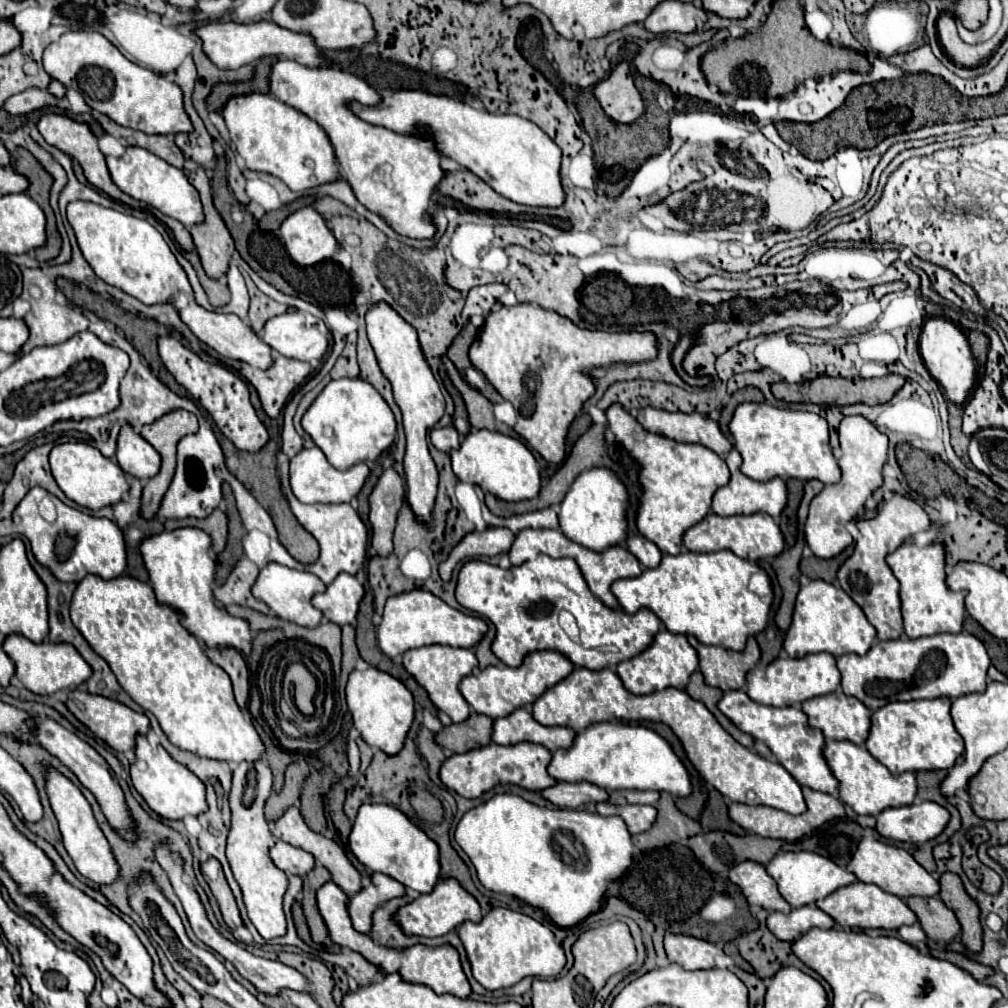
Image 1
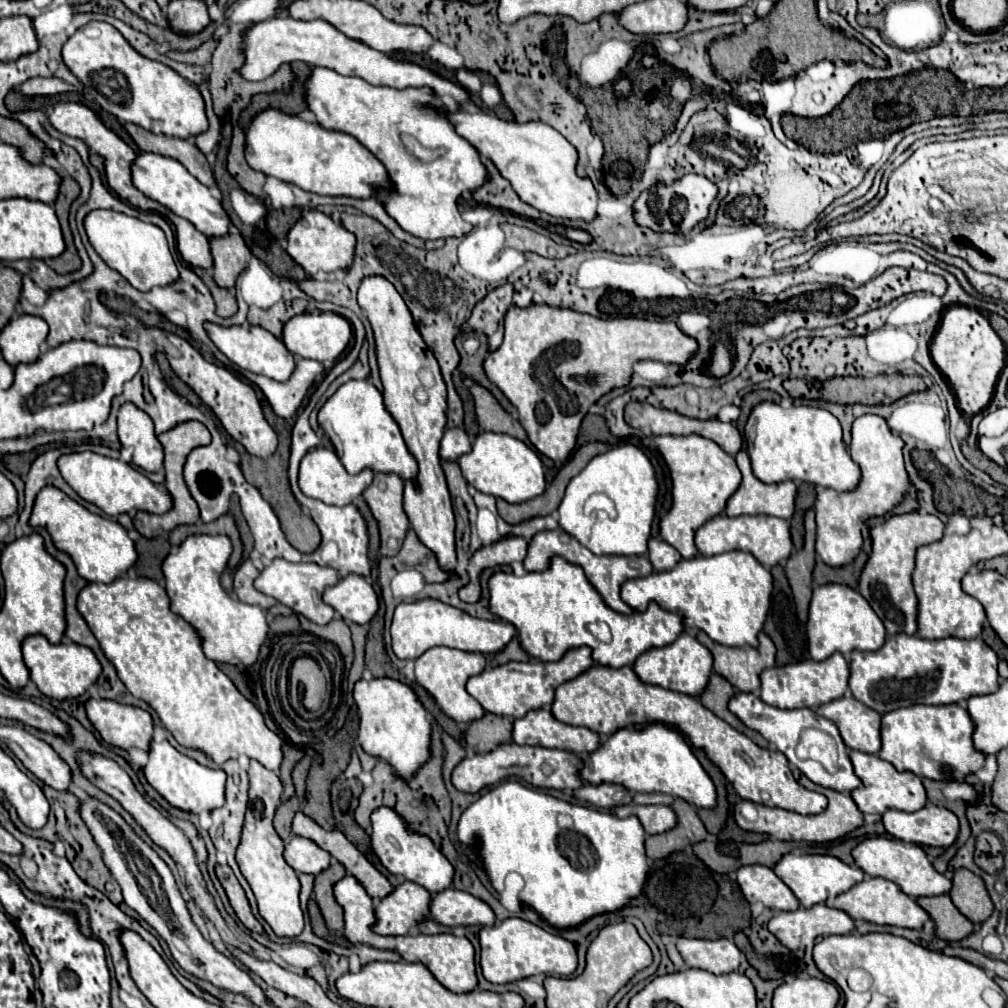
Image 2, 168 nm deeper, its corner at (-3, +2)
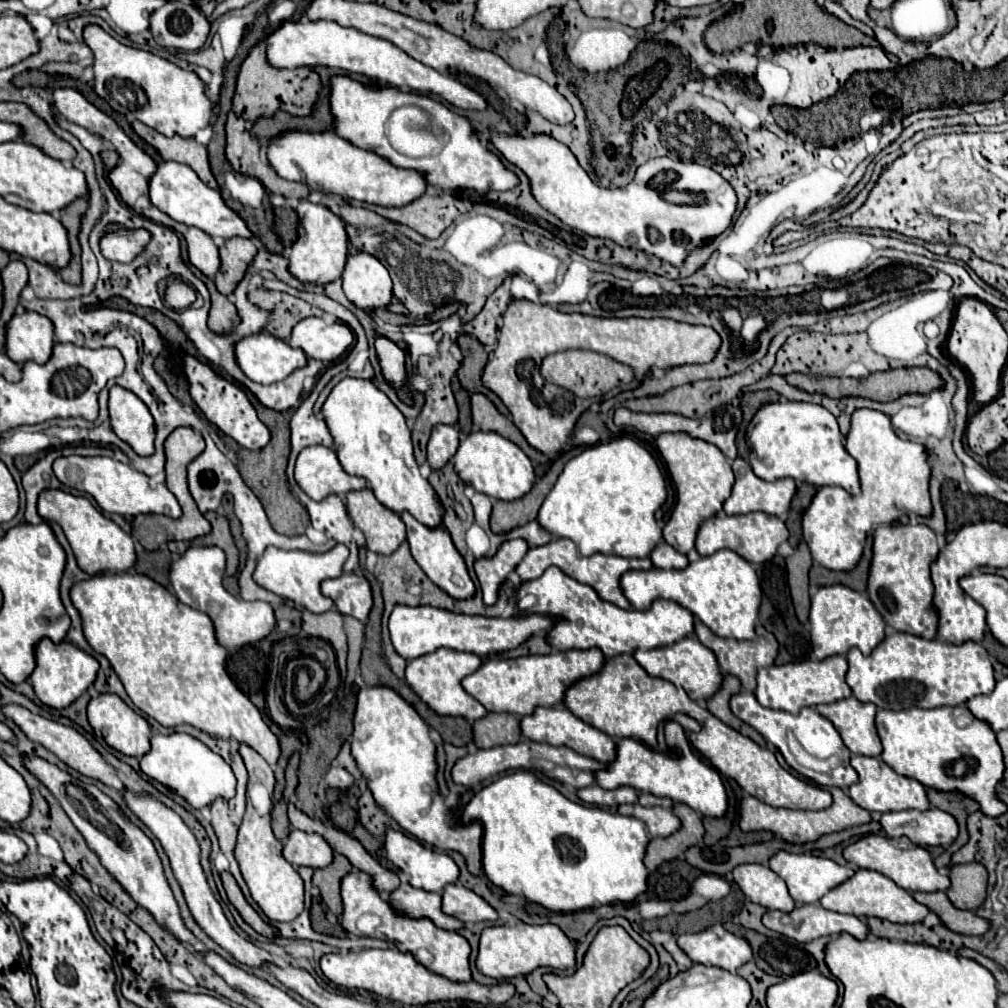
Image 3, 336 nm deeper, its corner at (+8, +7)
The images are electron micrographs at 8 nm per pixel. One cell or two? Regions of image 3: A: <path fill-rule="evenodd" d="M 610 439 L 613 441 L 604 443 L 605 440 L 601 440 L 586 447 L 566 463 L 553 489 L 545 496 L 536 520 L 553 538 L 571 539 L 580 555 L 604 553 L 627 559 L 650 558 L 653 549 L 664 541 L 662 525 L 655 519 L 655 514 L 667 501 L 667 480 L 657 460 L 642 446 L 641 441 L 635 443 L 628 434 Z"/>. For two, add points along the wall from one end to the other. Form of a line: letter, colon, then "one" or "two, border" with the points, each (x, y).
A: one

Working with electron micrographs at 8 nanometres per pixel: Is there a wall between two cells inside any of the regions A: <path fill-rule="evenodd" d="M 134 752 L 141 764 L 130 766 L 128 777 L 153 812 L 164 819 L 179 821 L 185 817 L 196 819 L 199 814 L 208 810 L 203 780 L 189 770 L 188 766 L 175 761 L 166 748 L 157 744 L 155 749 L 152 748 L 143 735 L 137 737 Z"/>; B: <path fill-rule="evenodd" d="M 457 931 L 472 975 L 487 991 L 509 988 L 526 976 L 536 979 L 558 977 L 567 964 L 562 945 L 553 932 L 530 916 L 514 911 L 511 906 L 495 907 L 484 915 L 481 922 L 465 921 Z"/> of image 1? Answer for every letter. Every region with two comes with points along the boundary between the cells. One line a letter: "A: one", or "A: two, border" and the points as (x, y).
A: one
B: one

